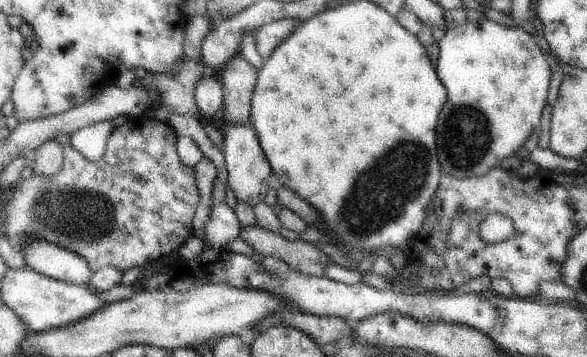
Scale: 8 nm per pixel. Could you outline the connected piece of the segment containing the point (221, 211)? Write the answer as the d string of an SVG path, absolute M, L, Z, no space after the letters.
M228 204L212 205L210 217L200 238L214 250L224 250L228 243L236 241L241 232L238 218Z

